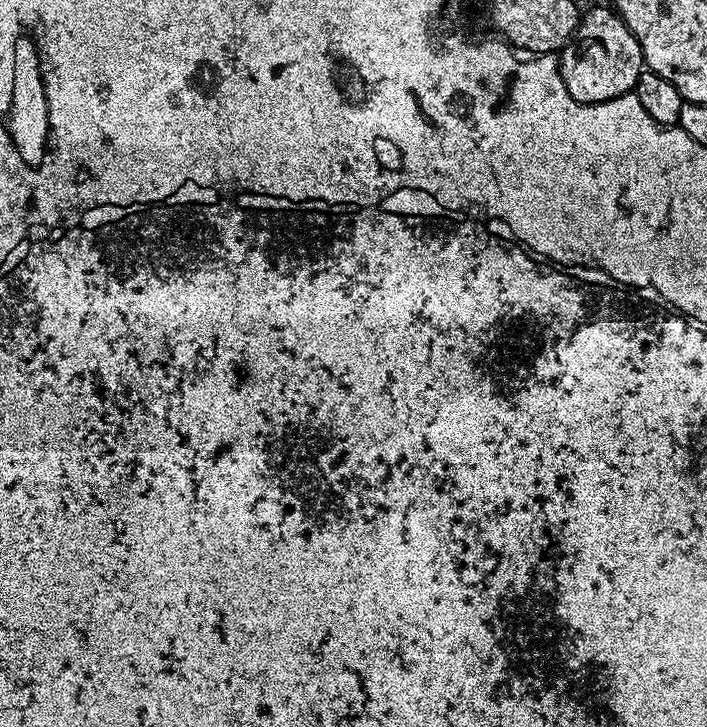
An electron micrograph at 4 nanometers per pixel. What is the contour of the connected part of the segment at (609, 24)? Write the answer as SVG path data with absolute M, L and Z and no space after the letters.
M611 7L587 9L568 45L560 49L558 59L570 98L583 104L627 97L646 70L638 38L630 34L626 22Z

